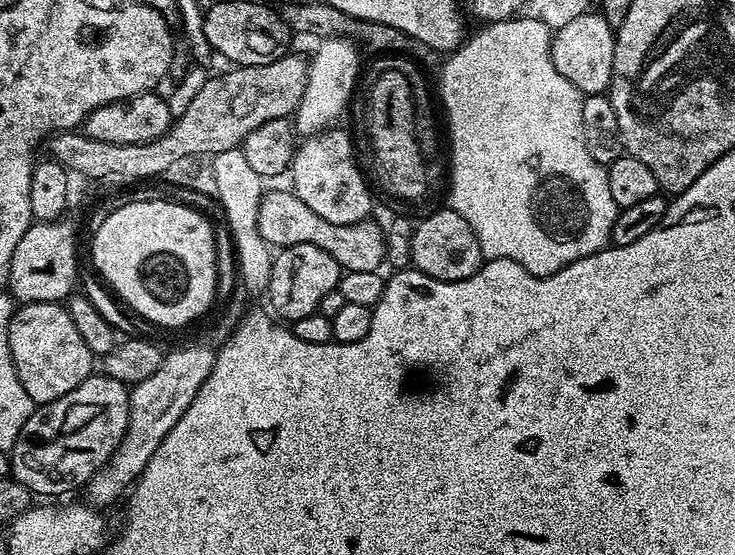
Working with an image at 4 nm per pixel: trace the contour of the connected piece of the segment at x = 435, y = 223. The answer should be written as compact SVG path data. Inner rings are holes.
M444 206L430 213L421 224L419 221L413 227L411 267L415 271L435 280L458 282L472 277L483 263L485 258L478 246L478 238L474 238L474 230L470 230L470 222L452 207Z

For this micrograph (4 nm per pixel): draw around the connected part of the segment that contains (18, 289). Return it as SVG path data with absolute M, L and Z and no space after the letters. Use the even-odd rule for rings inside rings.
M61 218L34 222L26 234L22 234L22 242L18 242L14 258L10 258L7 291L13 301L20 304L55 304L67 301L73 295L75 288L72 287L76 284L76 232L66 221Z

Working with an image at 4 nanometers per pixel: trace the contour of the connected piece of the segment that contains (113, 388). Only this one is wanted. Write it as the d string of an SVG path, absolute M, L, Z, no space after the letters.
M93 374L86 377L78 386L74 386L74 390L70 390L70 394L62 394L62 398L58 398L49 404L41 404L30 414L30 418L26 418L26 426L22 426L22 434L16 440L10 453L10 475L13 480L22 482L22 486L26 486L37 497L40 498L56 498L59 492L72 492L75 488L83 489L88 483L88 479L97 472L100 467L109 460L114 454L114 450L122 442L122 438L128 429L128 394L129 389L114 378L103 374Z

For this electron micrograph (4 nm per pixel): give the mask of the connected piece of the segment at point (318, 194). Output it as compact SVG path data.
M340 126L325 128L323 132L307 137L292 153L291 191L296 193L314 214L326 218L326 222L346 226L360 224L373 215L372 196L368 184L356 165L356 152L352 140Z

